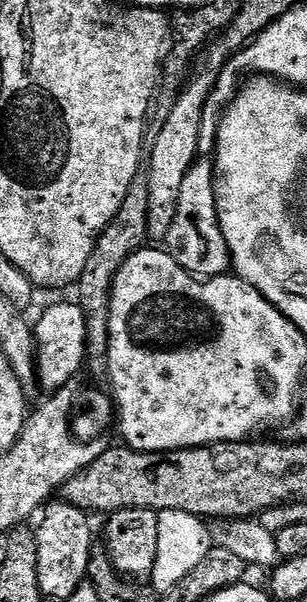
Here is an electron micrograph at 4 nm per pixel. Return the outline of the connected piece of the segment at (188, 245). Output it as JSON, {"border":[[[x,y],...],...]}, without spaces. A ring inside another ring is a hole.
{"border":[[[195,162],[187,177],[183,177],[183,189],[179,189],[179,209],[175,209],[175,222],[171,224],[171,233],[163,243],[172,259],[191,276],[219,279],[230,270],[227,241],[223,237],[217,217],[212,162]]]}

